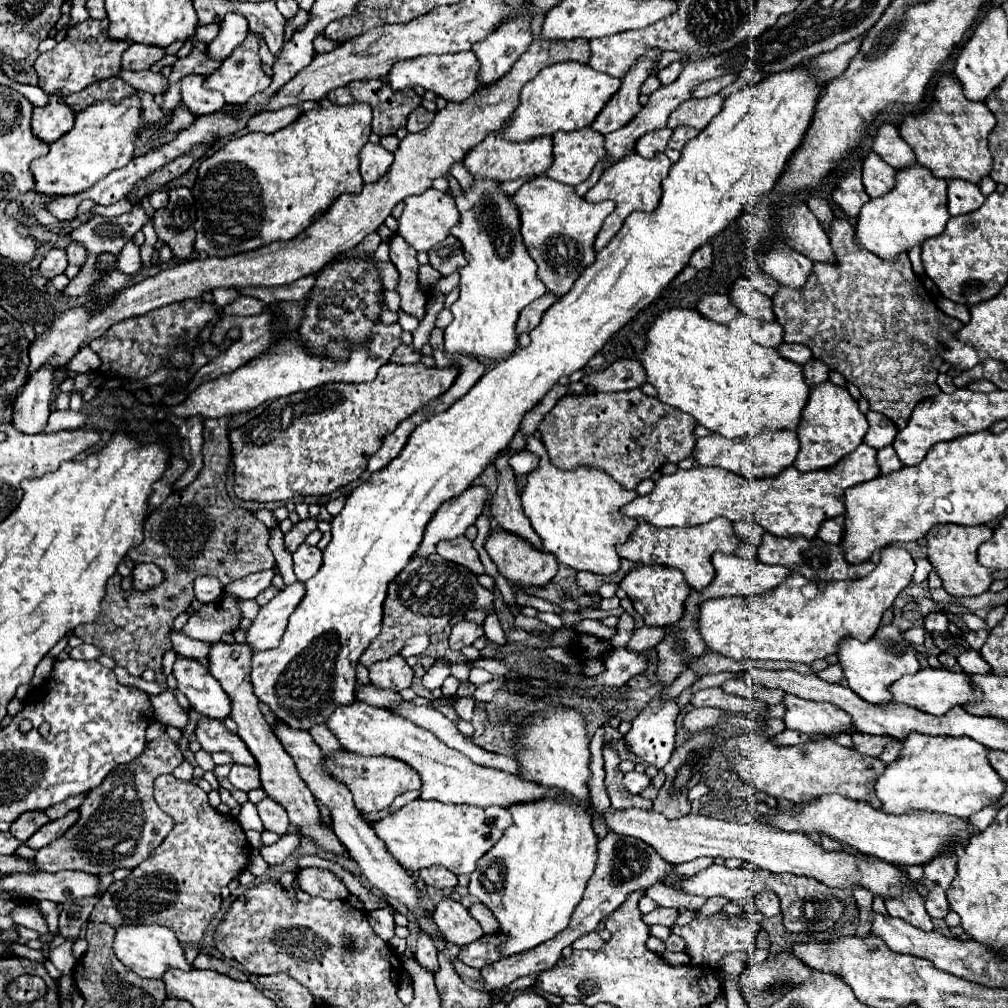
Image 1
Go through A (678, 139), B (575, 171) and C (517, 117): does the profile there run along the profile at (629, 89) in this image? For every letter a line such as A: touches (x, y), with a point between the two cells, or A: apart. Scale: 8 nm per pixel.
A: apart
B: touches (596, 131)
C: touches (607, 103)

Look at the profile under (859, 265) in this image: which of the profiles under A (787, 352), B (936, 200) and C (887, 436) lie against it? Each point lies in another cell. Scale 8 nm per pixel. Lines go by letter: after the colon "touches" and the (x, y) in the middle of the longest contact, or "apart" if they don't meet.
A: touches (803, 344)
B: touches (870, 251)
C: touches (885, 416)

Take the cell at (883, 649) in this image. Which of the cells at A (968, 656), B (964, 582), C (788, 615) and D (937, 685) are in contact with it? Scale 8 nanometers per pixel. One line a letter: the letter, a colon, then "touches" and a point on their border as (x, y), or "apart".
A: apart
B: apart
C: touches (856, 639)
D: touches (899, 679)

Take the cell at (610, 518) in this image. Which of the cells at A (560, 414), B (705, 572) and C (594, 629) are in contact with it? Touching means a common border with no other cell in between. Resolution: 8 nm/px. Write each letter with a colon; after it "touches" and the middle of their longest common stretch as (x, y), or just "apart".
A: touches (584, 467)
B: touches (627, 541)
C: apart

